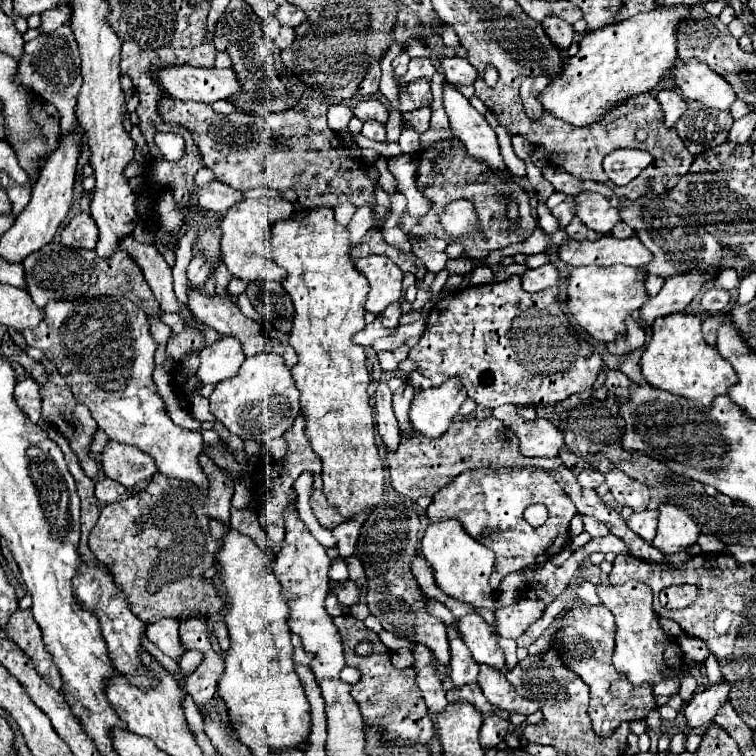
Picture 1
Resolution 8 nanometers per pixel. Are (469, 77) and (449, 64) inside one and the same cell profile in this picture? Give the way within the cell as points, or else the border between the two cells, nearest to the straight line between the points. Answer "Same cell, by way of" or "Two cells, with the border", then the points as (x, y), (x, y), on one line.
Same cell, by way of (460, 65)

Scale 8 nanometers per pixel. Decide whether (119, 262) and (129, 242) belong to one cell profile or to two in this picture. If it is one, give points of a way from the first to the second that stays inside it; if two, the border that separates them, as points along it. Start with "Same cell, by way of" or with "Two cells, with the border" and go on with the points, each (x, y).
Two cells, with the border (117, 250), (128, 252), (131, 260), (134, 260), (134, 263), (144, 274), (144, 279), (148, 282), (150, 288)

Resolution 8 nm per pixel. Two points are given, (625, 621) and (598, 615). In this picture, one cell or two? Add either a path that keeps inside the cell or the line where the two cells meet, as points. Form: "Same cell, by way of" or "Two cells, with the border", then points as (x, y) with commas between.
Two cells, with the border (601, 604), (604, 604), (612, 612), (616, 622), (615, 649), (612, 665), (614, 665), (617, 672), (625, 673), (626, 676)

